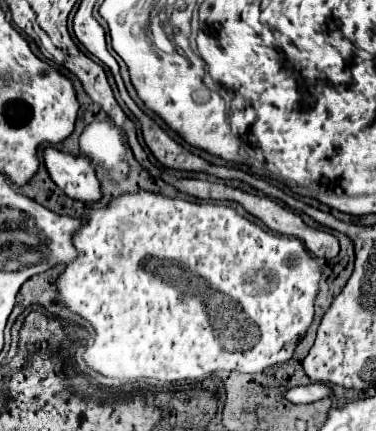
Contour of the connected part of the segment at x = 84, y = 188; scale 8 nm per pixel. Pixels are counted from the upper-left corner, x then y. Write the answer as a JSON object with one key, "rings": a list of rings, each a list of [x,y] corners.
{"rings":[[[55,147],[43,149],[43,161],[51,179],[73,199],[97,201],[101,197],[99,179],[87,157],[75,157]]]}

